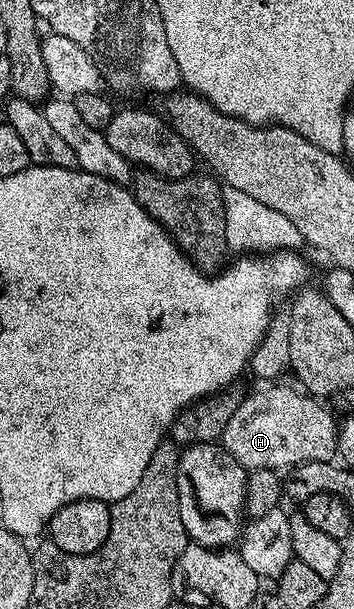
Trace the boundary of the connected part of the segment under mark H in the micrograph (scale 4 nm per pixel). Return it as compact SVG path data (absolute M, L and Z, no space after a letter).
M262 386L259 392L239 399L232 418L228 418L228 426L222 432L220 443L236 462L240 462L247 470L256 468L273 468L275 470L289 470L300 462L313 460L330 460L336 452L336 420L325 408L325 403L305 391L294 388L274 388L278 386Z

